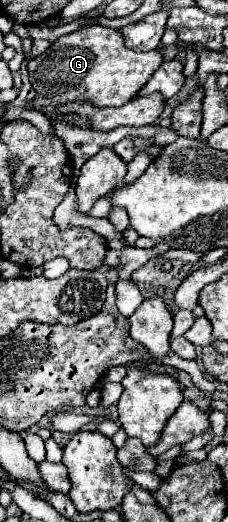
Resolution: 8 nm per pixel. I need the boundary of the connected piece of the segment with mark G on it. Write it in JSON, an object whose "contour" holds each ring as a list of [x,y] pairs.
{"contour":[[[92,25],[56,39],[44,55],[32,59],[28,65],[28,79],[38,95],[58,105],[82,101],[94,103],[96,107],[116,107],[128,103],[136,93],[150,95],[154,91],[160,91],[164,99],[174,97],[184,85],[184,65],[178,59],[164,61],[162,65],[160,63],[160,51],[132,51],[124,45],[120,31]]]}

